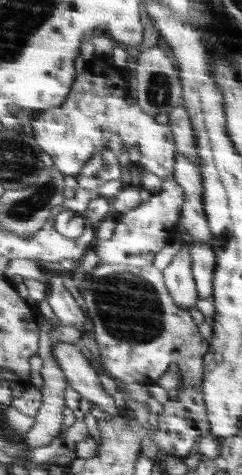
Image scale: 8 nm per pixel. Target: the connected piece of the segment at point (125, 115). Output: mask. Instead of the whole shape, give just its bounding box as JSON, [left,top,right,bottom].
[30,59,177,179]

